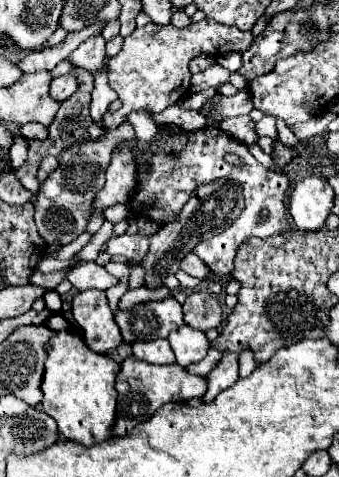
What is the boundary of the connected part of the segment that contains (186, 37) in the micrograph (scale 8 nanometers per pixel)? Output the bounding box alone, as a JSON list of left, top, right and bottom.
[106,19,254,129]

